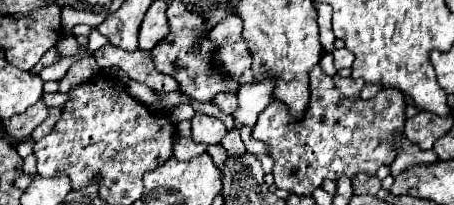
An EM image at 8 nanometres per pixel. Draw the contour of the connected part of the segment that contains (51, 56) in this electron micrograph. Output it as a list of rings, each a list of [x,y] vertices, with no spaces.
[[[53,47],[51,51],[47,51],[43,57],[41,57],[41,61],[31,69],[31,73],[39,73],[43,67],[49,67],[49,65],[53,65],[53,63],[57,63],[61,59],[61,55],[57,53],[57,49]]]

